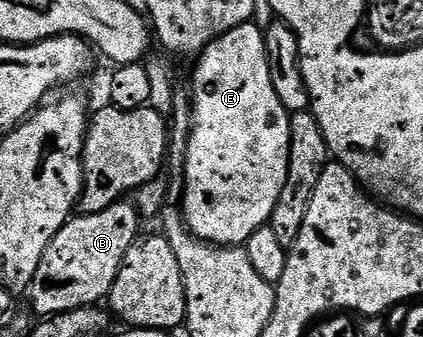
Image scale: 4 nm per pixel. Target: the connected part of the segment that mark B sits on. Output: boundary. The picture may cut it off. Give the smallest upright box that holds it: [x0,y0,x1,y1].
[27,201,140,316]

